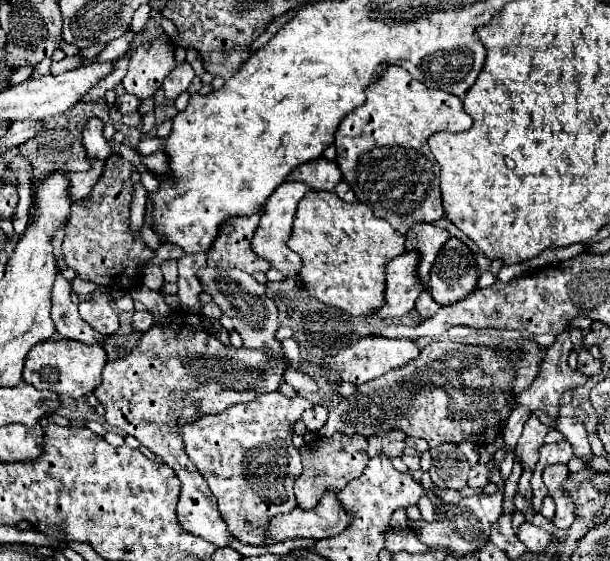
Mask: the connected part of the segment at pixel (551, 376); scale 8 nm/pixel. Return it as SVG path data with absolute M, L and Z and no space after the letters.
M578 316L576 320L572 320L572 324L568 324L568 328L566 328L560 336L556 336L556 342L548 348L546 358L544 358L544 362L542 362L542 366L540 366L540 372L538 372L536 380L532 382L532 386L530 386L528 390L524 390L522 394L518 394L518 406L514 408L514 412L510 414L510 418L508 418L508 422L504 424L504 430L502 430L502 436L504 436L502 448L494 452L494 456L492 456L492 460L490 460L488 464L478 464L478 466L474 466L474 468L470 470L468 486L472 486L472 488L484 488L486 484L490 484L492 468L498 468L498 466L502 464L504 456L514 448L518 436L522 434L522 426L524 426L524 422L526 422L526 418L528 418L528 410L542 410L542 412L546 412L550 418L558 418L558 416L560 416L560 400L562 400L564 392L568 392L568 390L572 390L572 388L576 388L576 386L582 386L582 384L586 382L586 376L584 376L584 374L570 370L566 358L568 358L568 354L570 354L570 350L572 350L570 330L572 330L572 328L580 328L580 330L586 332L586 330L590 328L590 324L592 324L592 320L588 320L588 318L584 318L584 316Z

